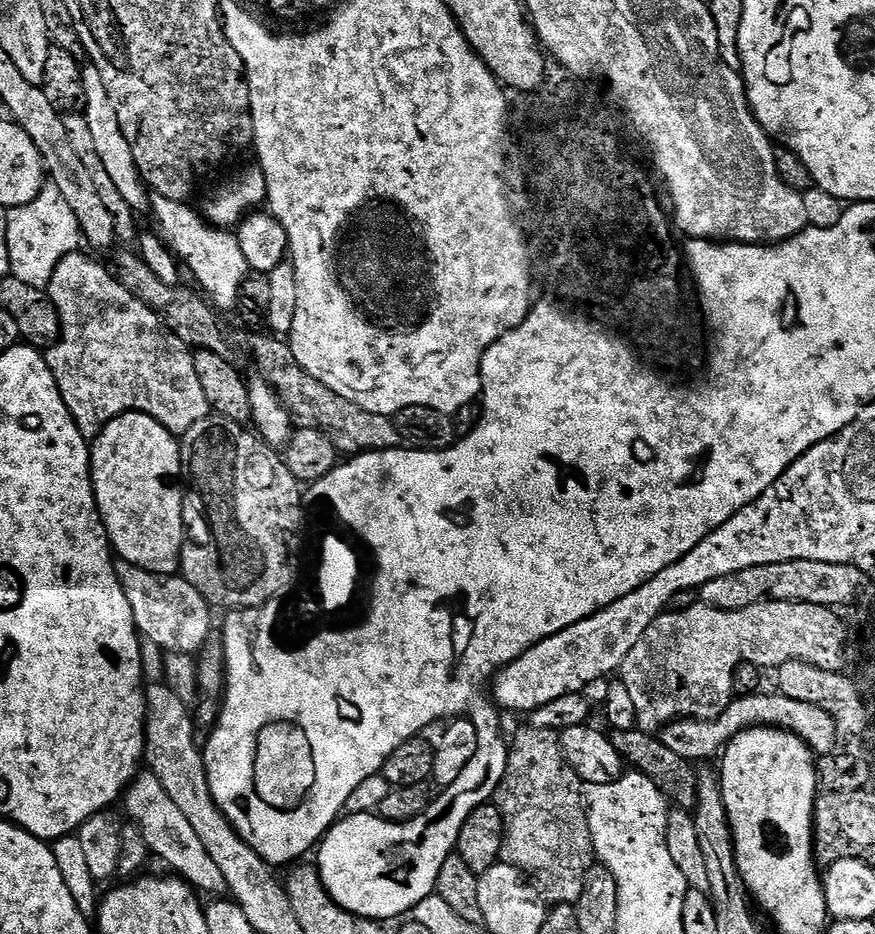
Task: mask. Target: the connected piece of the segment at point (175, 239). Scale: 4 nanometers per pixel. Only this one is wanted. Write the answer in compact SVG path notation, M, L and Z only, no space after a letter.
M157 199L155 204L157 224L155 227L164 243L176 253L187 269L189 266L196 275L197 282L201 284L199 287L217 309L235 309L240 302L242 282L250 271L246 254L242 254L239 235L235 231L217 228L215 224L208 223L197 209L196 213L191 208L193 206L191 203L182 200Z

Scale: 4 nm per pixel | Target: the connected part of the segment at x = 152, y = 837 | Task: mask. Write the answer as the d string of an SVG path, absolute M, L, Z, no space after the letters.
M144 770L137 774L122 797L123 804L126 816L126 811L128 811L127 819L143 833L149 851L155 859L157 856L158 859L165 860L173 868L169 868L173 873L176 873L181 879L187 880L193 889L199 890L201 893L216 892L212 894L220 894L227 889L228 883L222 876L222 870L218 870L218 862L214 862L214 858L210 858L206 846L202 844L202 838L198 838L194 826L190 826L186 814L182 814L182 810L178 810L174 798L170 798L170 794L166 792L166 786L162 786L162 782L155 773L151 770Z

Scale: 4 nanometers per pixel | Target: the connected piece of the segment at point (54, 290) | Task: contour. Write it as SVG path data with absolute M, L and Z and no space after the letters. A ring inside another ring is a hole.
M83 251L71 252L69 256L62 258L62 262L58 262L56 273L52 275L52 280L48 283L46 289L49 298L54 302L54 306L60 315L60 338L47 349L48 365L54 374L54 382L58 382L58 390L62 394L62 398L66 402L78 430L86 438L95 438L114 418L123 416L126 412L144 412L162 426L166 426L174 434L189 432L195 424L207 420L210 415L206 393L202 390L202 384L195 370L193 349L184 344L182 338L178 338L169 330L168 325L161 320L157 312L147 308L138 298L134 298L134 294L130 294L130 290L126 290L126 286L121 284L111 271L108 273L98 261L91 260L90 257L84 255Z

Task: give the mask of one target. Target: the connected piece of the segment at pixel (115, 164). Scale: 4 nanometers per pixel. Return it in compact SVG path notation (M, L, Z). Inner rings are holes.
M88 66L83 69L83 73L86 104L82 114L90 126L90 135L94 138L94 150L98 150L98 158L102 158L102 164L106 166L106 174L110 178L115 193L134 210L140 210L148 204L150 189L140 174L140 167L136 164L130 142L126 140L126 134L122 132L122 122L118 122L118 110L106 90L104 72Z

